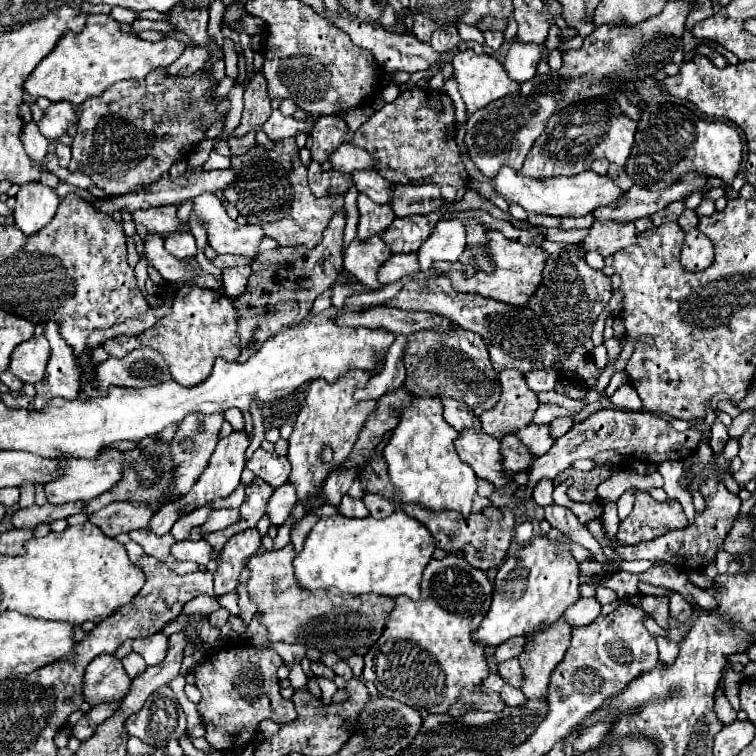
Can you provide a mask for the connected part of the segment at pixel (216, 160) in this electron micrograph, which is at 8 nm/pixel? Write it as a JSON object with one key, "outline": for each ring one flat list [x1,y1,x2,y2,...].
{"outline":[[214,150,209,155,208,160,202,166,204,170,209,171,219,168,230,168,231,161,229,157,220,154,214,154]]}

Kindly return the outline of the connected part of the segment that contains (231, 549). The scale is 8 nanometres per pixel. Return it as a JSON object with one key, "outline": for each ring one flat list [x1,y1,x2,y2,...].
{"outline":[[245,529,235,533,221,549,221,561,213,574,215,595,231,593,237,587,237,579,245,567,245,559,255,555,261,547,261,533,257,529]]}

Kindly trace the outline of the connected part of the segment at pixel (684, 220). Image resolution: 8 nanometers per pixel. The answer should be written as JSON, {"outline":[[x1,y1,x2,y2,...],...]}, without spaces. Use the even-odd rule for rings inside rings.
{"outline":[[685,209,683,213,681,213,681,217,679,217,679,225,685,229,685,231,691,231,691,229,695,229,697,227,697,221,699,221,699,217,697,217,697,213,695,211,691,211,691,209]]}

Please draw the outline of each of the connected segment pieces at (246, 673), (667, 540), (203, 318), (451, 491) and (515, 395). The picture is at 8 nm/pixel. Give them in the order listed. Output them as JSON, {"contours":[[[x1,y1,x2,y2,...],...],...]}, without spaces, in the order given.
{"contours":[[[245,643,233,645,225,651,219,651,215,655,207,655,203,663,195,671,197,689,201,691,201,701,197,703,197,711,203,719,203,725,207,729,207,743,217,751,241,751,245,745,249,745,257,733,257,727,263,719,271,719,277,723,289,723,297,719,297,711,291,699,283,699,279,695,279,679,277,669,283,665,281,657,273,649,257,651]],[[707,479,703,485,701,485,701,495,705,497,705,503,707,503,707,509,695,519,695,523,691,527,685,527,685,529,677,529,677,531,669,531,653,541,647,541,647,543,639,543,639,545,633,545,633,547,627,547,627,545,621,545,617,539,609,539,605,535,605,541,619,553,621,559,625,561,635,561,635,559,647,559,651,563,671,563,671,565,677,565,677,567,683,567,685,571,703,571,709,561,715,557,717,553,717,545,725,539,725,535,729,533,729,529,733,527,733,519,737,517,739,513,739,507,741,507,741,499,733,493,729,493,725,489,723,483,719,483,717,479]],[[183,285,171,305,171,315,165,315,153,327,153,333,145,331,143,339,139,339,139,347,159,351,171,369,171,377,179,385,197,385,197,381,203,381,211,373,215,359,237,361,239,341,235,319,237,311,233,311,229,297,219,295,213,289]],[[415,397,413,405,403,409,401,421,383,449,387,473,395,489,391,503,397,509,417,503,429,511,457,511,463,517,469,517,471,499,477,491,477,477,473,469,459,459,453,445,455,437,457,431,443,419,439,399]],[[503,369,499,373,499,381,503,389,499,403,481,415,481,427,495,439,529,425,539,407,537,395,527,387,525,373]]]}

